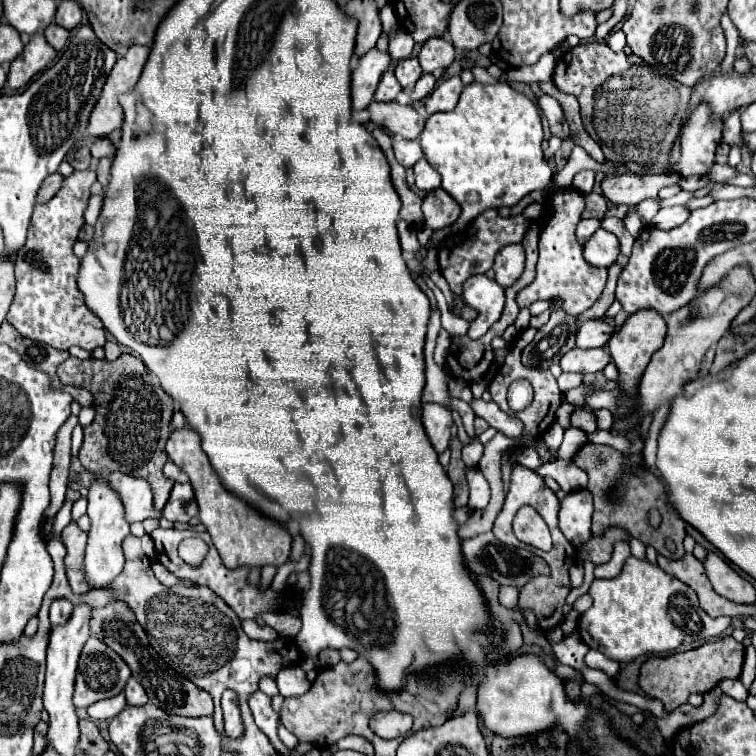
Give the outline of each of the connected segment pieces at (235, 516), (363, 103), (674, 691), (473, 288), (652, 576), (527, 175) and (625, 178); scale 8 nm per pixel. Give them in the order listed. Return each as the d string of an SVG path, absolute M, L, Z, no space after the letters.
M191 428L171 432L167 440L167 454L191 478L195 500L199 506L199 520L211 534L213 546L219 550L223 566L227 566L229 570L239 566L263 568L281 566L289 560L291 534L287 532L287 528L263 518L259 512L255 512L251 506L247 506L243 500L235 498L221 486L219 476L213 470L207 454L201 450L199 434L195 434Z
M369 50L363 58L359 58L353 74L351 74L351 106L353 110L365 110L373 100L377 82L381 74L389 68L391 58L387 52Z
M723 636L715 642L699 646L695 650L679 652L679 654L673 654L667 658L651 656L641 666L639 684L647 696L661 700L667 710L675 710L687 702L689 694L693 694L693 692L705 694L711 688L715 688L723 678L739 678L741 668L743 668L743 656L745 656L743 644L737 642L733 636Z
M471 276L467 282L463 282L461 296L465 304L477 312L477 318L471 322L467 332L467 336L477 340L491 328L491 324L499 320L505 304L503 288L487 276Z
M629 556L617 578L593 582L589 594L593 598L593 606L581 616L579 634L589 648L599 650L601 654L617 662L629 662L647 652L667 652L679 648L681 644L693 644L705 638L713 638L719 636L731 624L731 618L727 616L719 616L719 618L707 616L699 608L697 594L687 584L679 582L671 574L665 574L665 570L661 570L657 564L649 562L647 558L639 560L635 556Z
M503 80L487 86L479 82L465 86L455 110L429 116L419 136L419 142L427 162L441 174L443 190L447 190L463 210L459 220L455 222L455 230L461 230L469 220L473 220L487 208L515 206L529 192L545 190L549 180L553 178L553 170L543 160L543 152L541 152L543 126L537 106L525 94L513 90Z
M675 172L659 174L659 176L635 176L635 174L611 174L601 182L605 198L613 204L635 206L641 200L655 198L663 186L679 184L681 178Z

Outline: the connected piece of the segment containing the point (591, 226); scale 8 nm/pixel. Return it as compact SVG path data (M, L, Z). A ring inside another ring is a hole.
M581 220L579 226L577 226L577 240L579 240L581 244L585 244L599 226L601 226L599 220Z

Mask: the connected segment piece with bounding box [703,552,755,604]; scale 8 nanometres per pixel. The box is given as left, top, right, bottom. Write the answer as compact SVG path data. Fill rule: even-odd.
M707 552L707 558L703 564L717 594L731 598L733 602L753 604L755 600L753 584L747 582L743 576L739 576L719 554Z

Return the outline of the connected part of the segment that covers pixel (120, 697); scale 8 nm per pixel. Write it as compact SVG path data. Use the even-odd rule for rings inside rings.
M121 692L109 700L99 700L99 702L91 704L87 708L87 712L89 712L91 720L109 720L109 718L117 716L125 706L127 706L127 700L125 700L125 694Z

